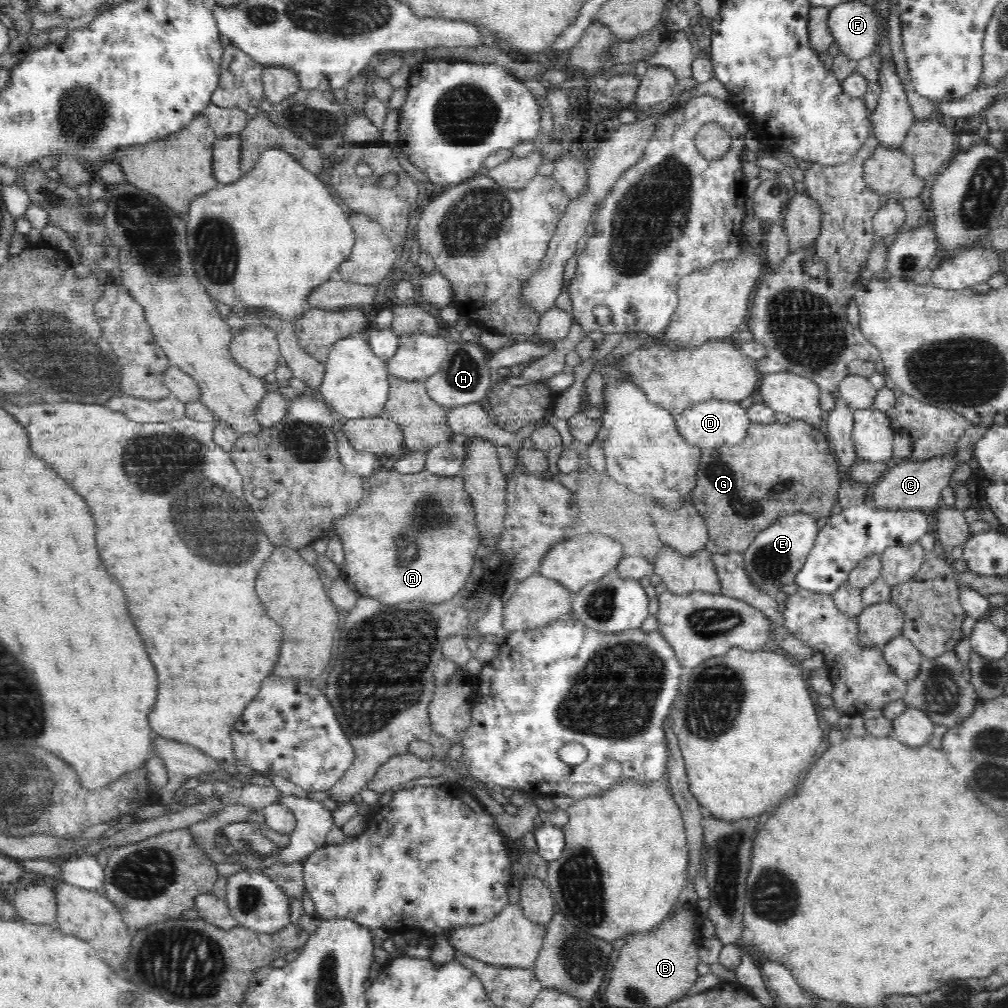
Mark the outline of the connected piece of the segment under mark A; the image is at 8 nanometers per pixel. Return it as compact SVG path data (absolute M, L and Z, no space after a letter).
M381 468L373 475L364 478L363 496L357 507L358 510L352 509L350 513L336 517L327 534L342 541L344 562L343 567L340 568L341 574L350 582L355 583L360 596L379 598L382 602L386 600L386 604L398 604L398 602L406 602L406 600L448 601L464 587L465 580L472 570L476 548L481 544L481 532L477 525L473 500L469 492L466 492L465 480L459 474L438 476L437 473L428 472L425 469L416 473L400 473L396 469L384 471Z

